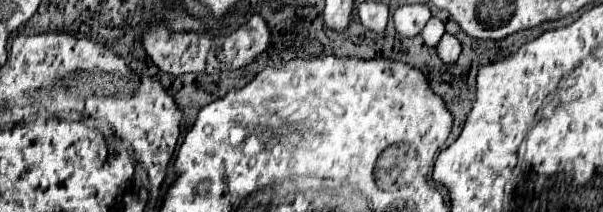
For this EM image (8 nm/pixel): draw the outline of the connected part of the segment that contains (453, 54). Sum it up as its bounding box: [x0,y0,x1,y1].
[436,34,462,64]

